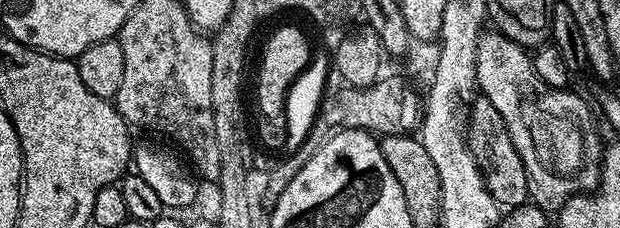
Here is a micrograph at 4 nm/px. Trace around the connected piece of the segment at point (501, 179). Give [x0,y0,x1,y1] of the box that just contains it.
[466,96,530,208]

